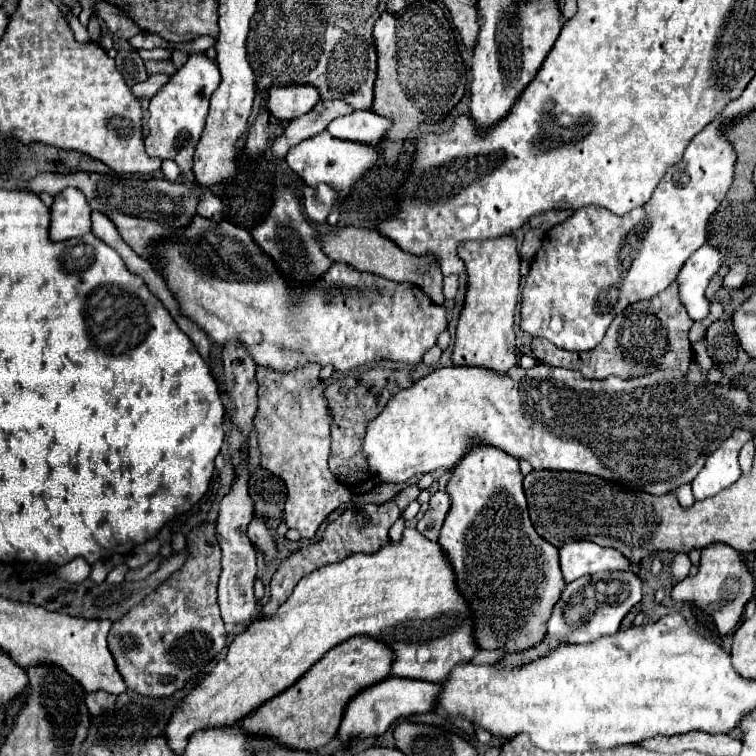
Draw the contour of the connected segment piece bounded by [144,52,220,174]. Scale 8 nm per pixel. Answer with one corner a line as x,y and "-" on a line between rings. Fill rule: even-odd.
192,52
182,68
178,68
170,80
156,92
148,106
148,136
144,140
148,156
170,158
178,164
182,174
192,170
194,148
200,140
200,134
208,116
208,100
220,82
220,72
214,60
206,56
206,52

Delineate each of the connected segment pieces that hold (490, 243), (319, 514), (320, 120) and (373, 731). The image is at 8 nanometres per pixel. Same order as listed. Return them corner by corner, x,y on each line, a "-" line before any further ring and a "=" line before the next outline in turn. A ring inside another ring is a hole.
500,236
496,240
472,240
460,244
458,252
466,262
468,294
456,326
452,362
454,366
474,366
506,374
518,366
514,308
520,286
520,256
516,250
516,240
512,236
=
308,364
296,372
268,372
268,368
256,370
258,380
258,412
254,418
260,466
286,484
284,516
288,528
300,532
302,538
314,538
318,526
340,504
352,498
352,490
346,488
328,470
330,456
330,414
320,386
320,368
=
320,100
312,112
298,116
294,120
288,122
286,130
282,132
282,136
276,136
272,140
272,156
276,160
284,160
288,150
296,144
300,144
302,140
308,140
320,132
326,130
326,126
342,114
352,112
354,108
350,108
350,104
346,104
344,100
=
384,678
378,684
372,684
364,690
360,690
348,704
340,722
338,738
346,744
364,740
370,736
380,736
384,734
398,718
410,716
410,714
422,714
430,712
432,704
436,700
436,692
440,692
438,684
432,682
422,682
422,680
410,680
410,678

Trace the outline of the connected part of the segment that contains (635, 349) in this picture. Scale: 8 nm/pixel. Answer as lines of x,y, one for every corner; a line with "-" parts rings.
670,284
664,292
650,300
640,300
628,306
616,320
610,324
604,340
592,352
564,352
548,340
534,340
534,356
548,364
578,370
586,378
608,378
618,376
624,380
652,374
656,370
680,370
688,372
692,364
692,344
688,332
694,326
694,320
688,316
684,304
678,298
678,284

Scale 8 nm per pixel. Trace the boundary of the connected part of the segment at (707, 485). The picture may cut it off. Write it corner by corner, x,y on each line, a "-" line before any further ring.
738,428
728,436
718,450
714,450
708,458
700,474
692,480
692,492
696,500
704,500
708,496
718,494
720,490
728,488
738,480
740,466
738,466
738,452
752,438
752,428

